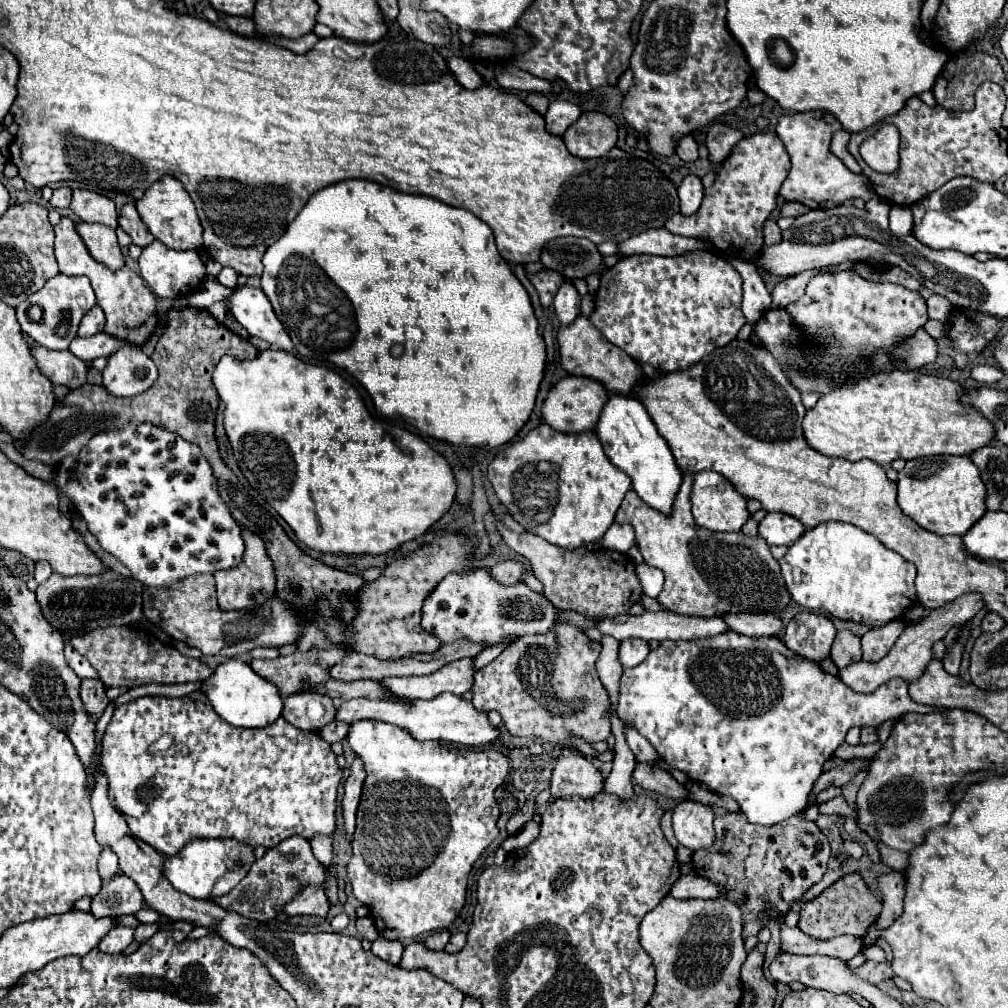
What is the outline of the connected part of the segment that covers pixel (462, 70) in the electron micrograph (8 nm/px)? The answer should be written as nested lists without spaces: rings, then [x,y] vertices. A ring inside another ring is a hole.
[[[459,56],[449,58],[449,70],[453,70],[453,76],[457,78],[457,82],[463,84],[463,88],[479,88],[483,84],[477,70],[465,58],[459,58]]]

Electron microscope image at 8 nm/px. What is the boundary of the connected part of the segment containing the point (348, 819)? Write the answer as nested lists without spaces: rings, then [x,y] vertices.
[[[359,758],[353,760],[351,768],[349,768],[349,778],[345,780],[345,790],[343,790],[343,798],[341,798],[341,814],[345,820],[345,836],[347,840],[351,840],[353,830],[355,830],[355,812],[357,812],[357,804],[359,804],[359,796],[361,796],[361,786],[365,782],[365,770],[363,770],[363,762]]]

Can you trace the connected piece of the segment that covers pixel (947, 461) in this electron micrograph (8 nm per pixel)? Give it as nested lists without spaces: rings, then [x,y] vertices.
[[[925,456],[905,464],[897,480],[897,504],[923,530],[963,536],[985,512],[985,484],[969,456]]]

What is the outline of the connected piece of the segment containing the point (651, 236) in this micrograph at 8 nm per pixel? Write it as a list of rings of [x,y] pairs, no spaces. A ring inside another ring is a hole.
[[[665,228],[657,230],[645,230],[641,234],[635,234],[633,238],[627,238],[625,242],[617,244],[617,254],[631,256],[631,254],[657,254],[657,256],[679,256],[693,248],[707,248],[697,238],[685,238],[679,234],[673,234]]]

